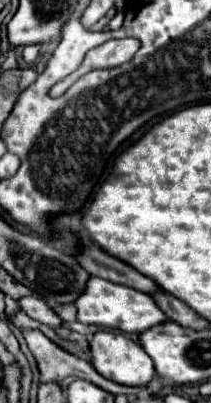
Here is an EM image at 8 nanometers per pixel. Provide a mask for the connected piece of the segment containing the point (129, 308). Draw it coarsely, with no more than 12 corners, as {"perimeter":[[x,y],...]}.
{"perimeter":[[90,278],[78,322],[140,334],[166,320],[150,294]]}

